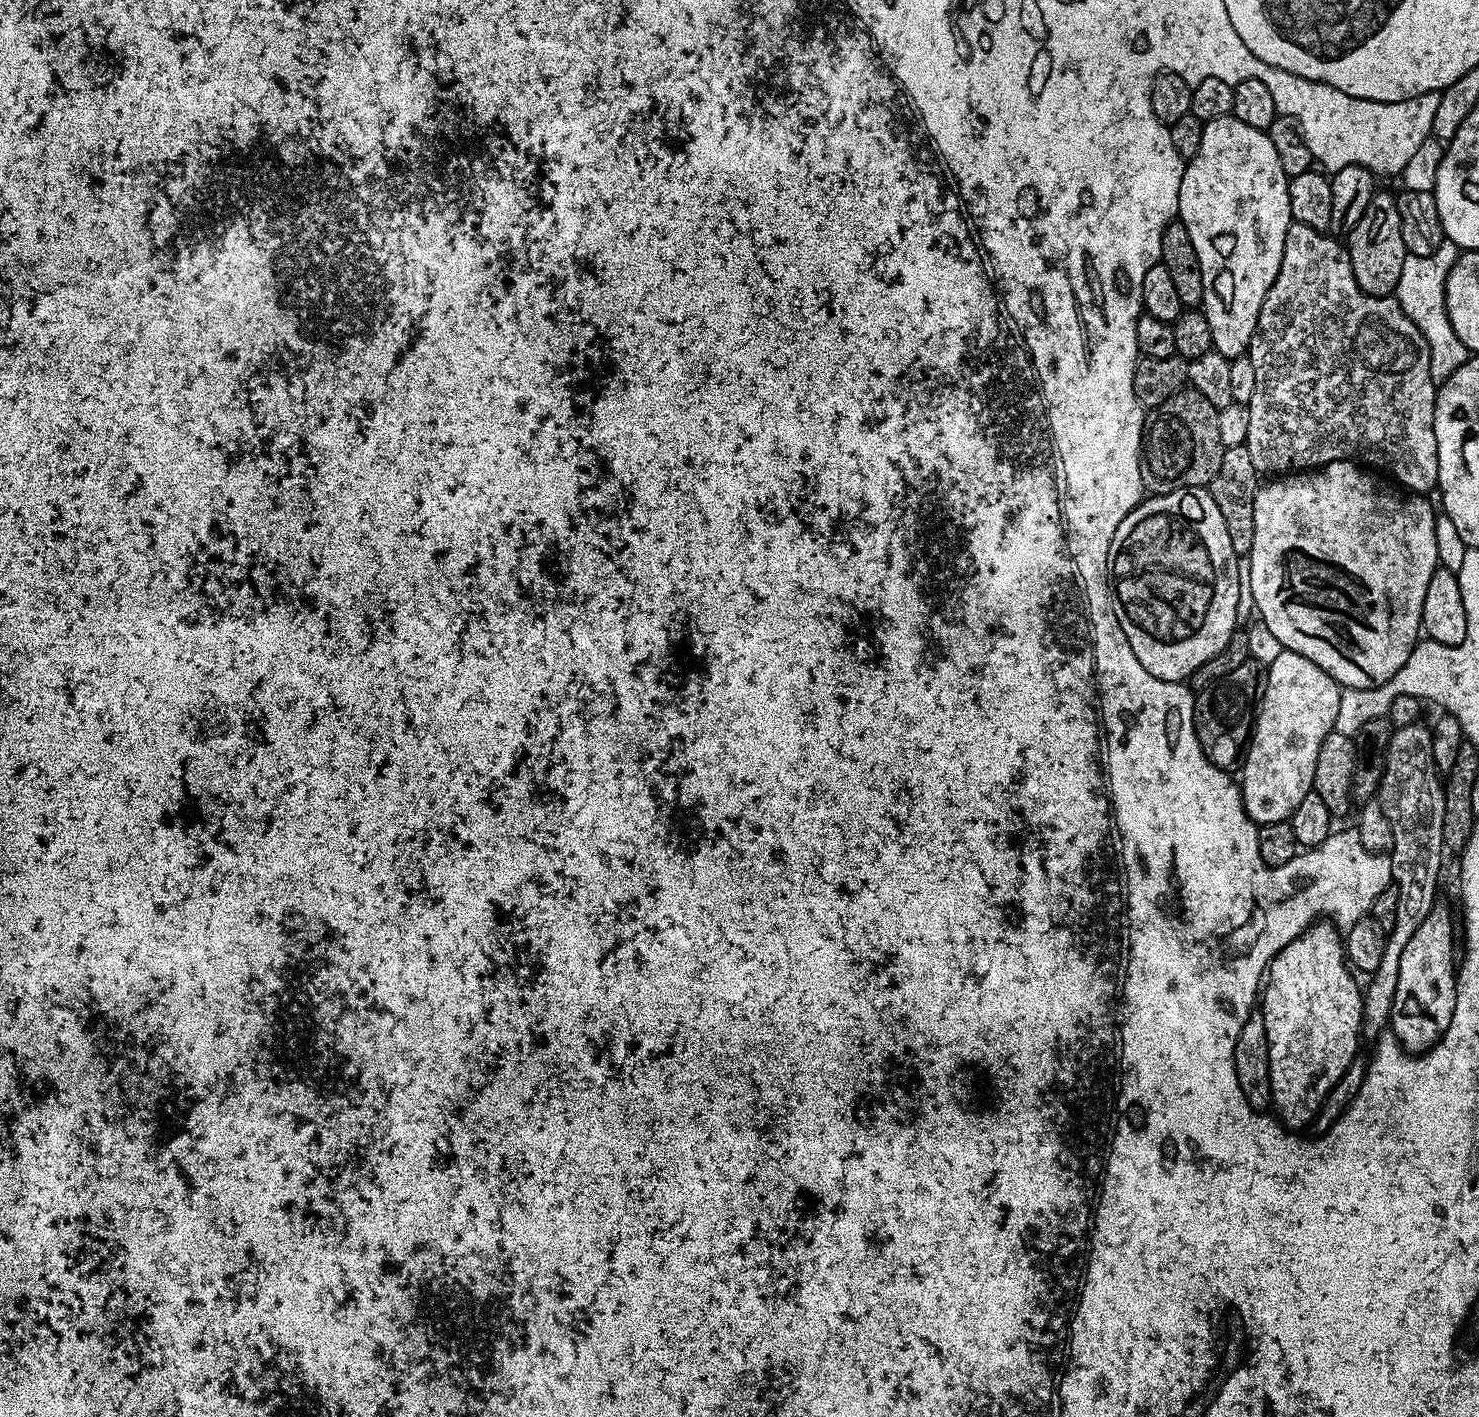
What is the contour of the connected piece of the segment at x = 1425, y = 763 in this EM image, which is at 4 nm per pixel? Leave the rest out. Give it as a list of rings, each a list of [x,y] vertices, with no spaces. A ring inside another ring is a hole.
[[[1417,722],[1395,729],[1390,738],[1388,753],[1384,759],[1384,773],[1378,799],[1386,818],[1390,818],[1390,830],[1394,830],[1394,846],[1390,853],[1392,878],[1398,886],[1398,922],[1386,942],[1386,954],[1378,970],[1371,973],[1372,985],[1363,989],[1365,1037],[1376,1038],[1389,1027],[1392,1019],[1392,1003],[1398,986],[1398,962],[1402,962],[1402,950],[1414,935],[1414,930],[1426,922],[1426,914],[1438,903],[1436,883],[1440,880],[1440,859],[1446,853],[1444,843],[1444,785],[1442,773],[1434,766],[1434,742],[1432,728]]]

